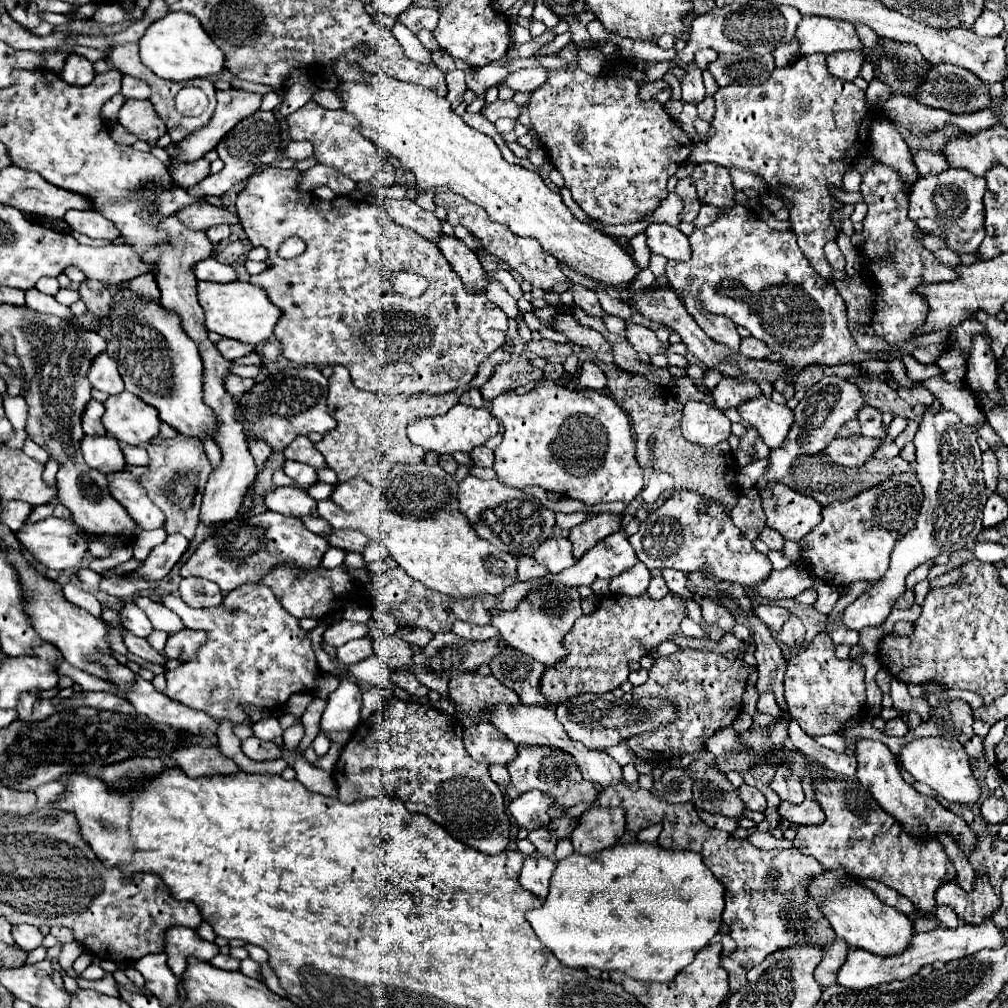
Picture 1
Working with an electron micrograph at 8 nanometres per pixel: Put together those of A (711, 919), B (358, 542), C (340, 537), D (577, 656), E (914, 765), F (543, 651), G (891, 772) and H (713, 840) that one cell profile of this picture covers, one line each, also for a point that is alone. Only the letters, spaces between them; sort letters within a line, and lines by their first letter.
A
B C
D
E
F
G
H

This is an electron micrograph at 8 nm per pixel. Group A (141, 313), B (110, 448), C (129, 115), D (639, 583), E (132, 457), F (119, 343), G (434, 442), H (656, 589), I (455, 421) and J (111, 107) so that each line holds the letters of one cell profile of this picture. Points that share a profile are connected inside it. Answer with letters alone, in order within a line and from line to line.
A F
B
C
D
E
G I
H
J

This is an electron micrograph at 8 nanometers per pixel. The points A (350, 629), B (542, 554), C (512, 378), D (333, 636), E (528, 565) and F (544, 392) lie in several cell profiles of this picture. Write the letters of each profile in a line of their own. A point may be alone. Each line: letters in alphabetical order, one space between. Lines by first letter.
A D
B
C
E
F

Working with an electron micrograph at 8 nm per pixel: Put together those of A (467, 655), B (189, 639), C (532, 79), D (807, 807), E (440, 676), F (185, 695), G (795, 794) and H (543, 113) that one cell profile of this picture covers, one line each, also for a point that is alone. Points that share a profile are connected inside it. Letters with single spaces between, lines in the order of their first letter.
A E
B
C
D
F
G
H

